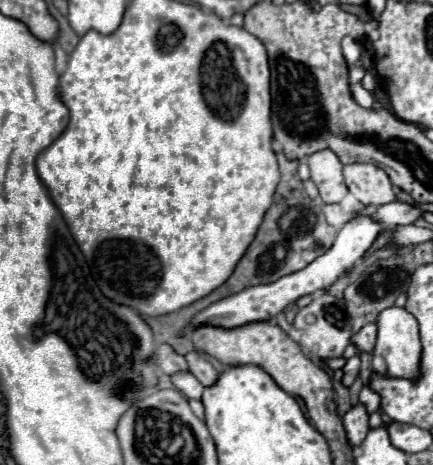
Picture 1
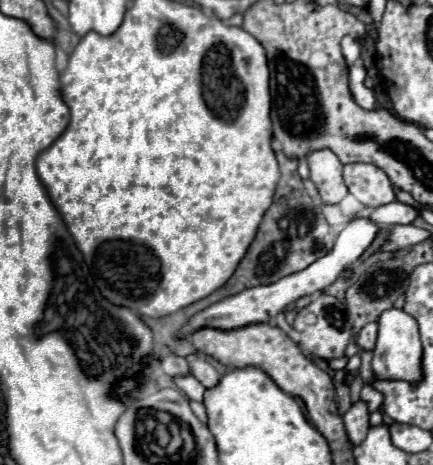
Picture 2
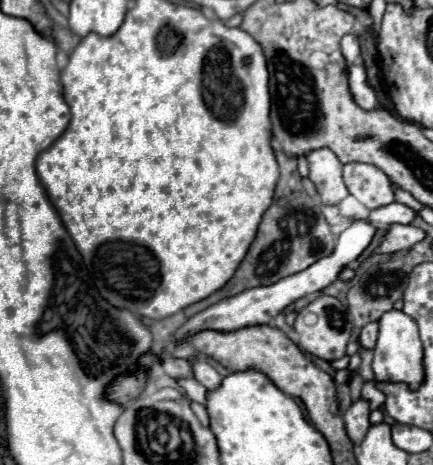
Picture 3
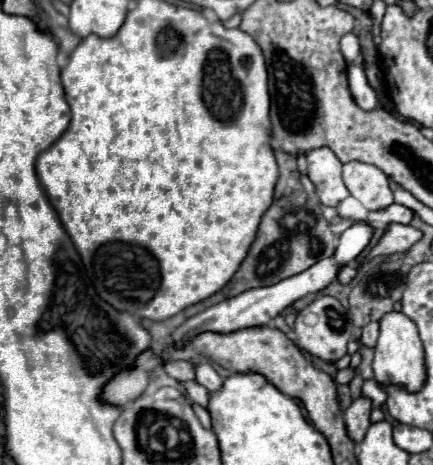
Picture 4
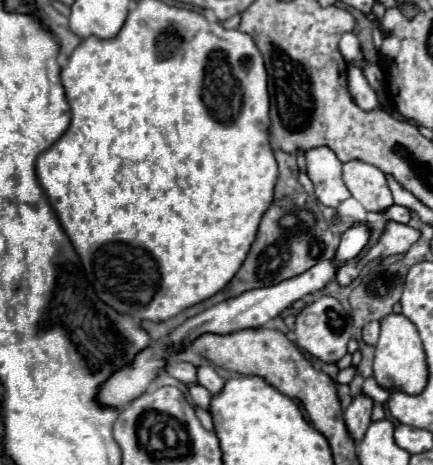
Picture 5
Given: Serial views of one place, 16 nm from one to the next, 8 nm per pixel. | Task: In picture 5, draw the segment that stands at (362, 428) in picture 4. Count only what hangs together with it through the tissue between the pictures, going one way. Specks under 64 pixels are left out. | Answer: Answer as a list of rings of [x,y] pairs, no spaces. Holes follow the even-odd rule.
[[[360,392],[344,412],[344,422],[348,426],[348,432],[356,442],[360,442],[364,438],[364,432],[372,422],[370,420],[372,408],[374,408],[374,400]]]

